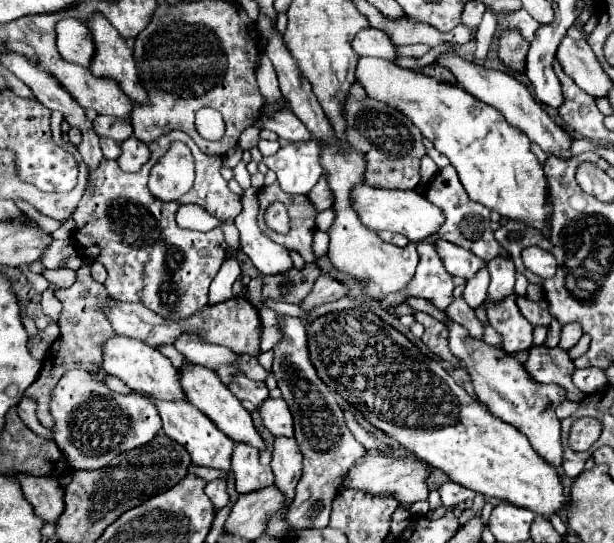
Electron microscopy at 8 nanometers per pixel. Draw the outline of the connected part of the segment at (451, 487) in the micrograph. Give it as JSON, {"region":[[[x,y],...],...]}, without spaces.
{"region":[[[448,480],[448,482],[442,482],[442,484],[438,486],[438,492],[440,492],[442,504],[444,504],[446,508],[456,506],[456,504],[460,504],[460,502],[464,502],[464,500],[472,500],[472,498],[476,496],[474,490],[468,490],[468,488],[464,488],[464,486],[456,484],[456,482],[450,482],[450,480]]]}

